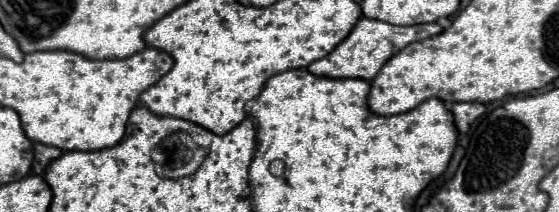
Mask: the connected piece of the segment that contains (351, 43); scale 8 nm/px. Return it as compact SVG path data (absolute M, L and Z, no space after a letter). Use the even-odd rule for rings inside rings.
M361 17L357 21L357 25L353 27L353 31L323 59L313 61L307 71L317 75L317 77L329 77L329 79L339 79L339 77L351 77L351 79L363 79L363 81L371 81L377 71L403 47L407 47L413 41L421 41L427 37L433 37L437 33L441 33L443 29L437 23L427 23L427 25L411 25L411 27L397 27L385 21L377 21L377 19L367 19Z

